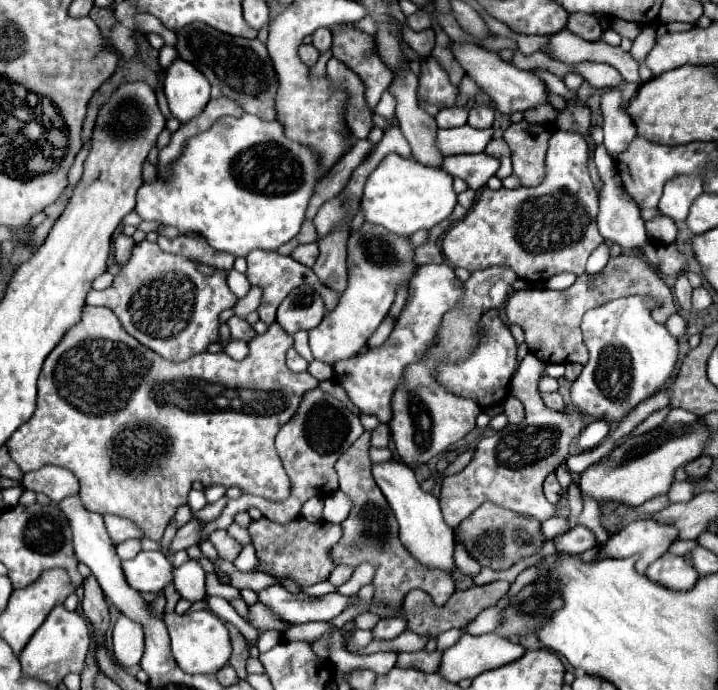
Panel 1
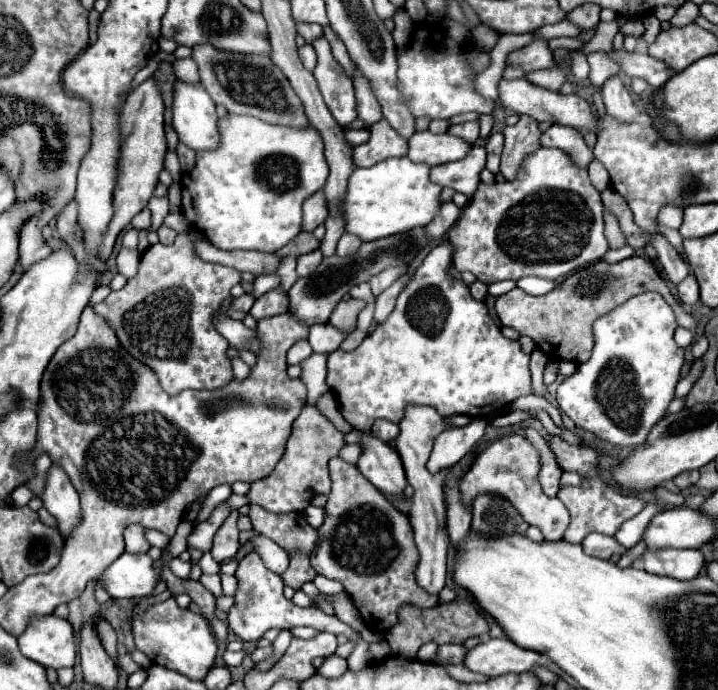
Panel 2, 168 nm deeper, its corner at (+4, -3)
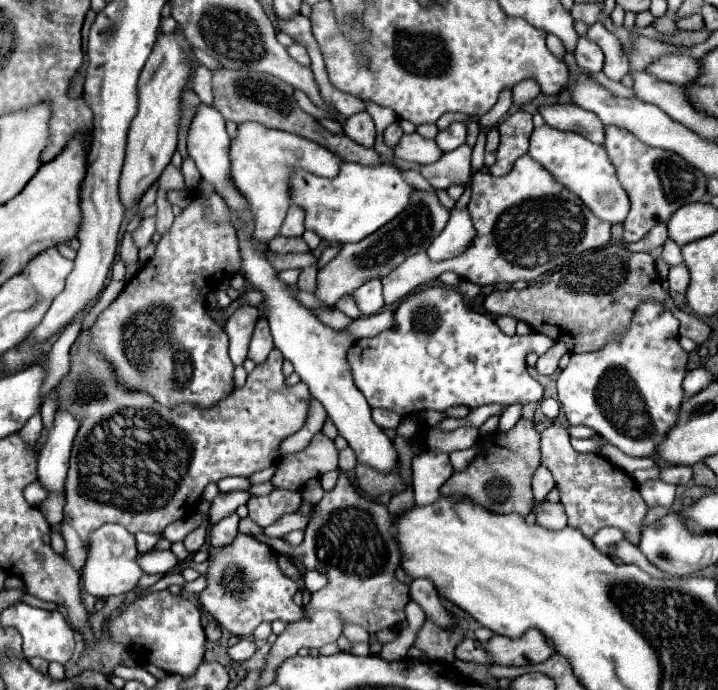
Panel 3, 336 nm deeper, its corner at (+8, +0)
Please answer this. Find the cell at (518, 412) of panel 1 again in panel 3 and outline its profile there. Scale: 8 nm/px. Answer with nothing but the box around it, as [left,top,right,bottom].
[532,466,554,500]

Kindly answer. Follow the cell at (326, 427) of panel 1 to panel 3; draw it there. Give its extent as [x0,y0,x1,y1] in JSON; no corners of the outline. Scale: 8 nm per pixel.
[272,432,338,490]

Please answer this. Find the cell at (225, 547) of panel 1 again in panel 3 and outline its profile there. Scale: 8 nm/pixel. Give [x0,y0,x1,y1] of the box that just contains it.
[210,514,240,548]

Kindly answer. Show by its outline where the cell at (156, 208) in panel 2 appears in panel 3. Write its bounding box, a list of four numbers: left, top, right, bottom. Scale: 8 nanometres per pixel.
[132,218,156,250]

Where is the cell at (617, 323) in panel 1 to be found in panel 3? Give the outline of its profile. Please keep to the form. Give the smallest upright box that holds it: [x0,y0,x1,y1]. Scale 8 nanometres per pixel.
[558,302,688,458]

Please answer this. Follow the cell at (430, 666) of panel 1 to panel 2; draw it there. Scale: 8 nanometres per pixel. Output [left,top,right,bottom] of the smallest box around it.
[430,645,466,665]

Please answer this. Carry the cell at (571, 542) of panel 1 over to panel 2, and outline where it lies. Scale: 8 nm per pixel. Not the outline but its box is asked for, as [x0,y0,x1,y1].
[580,533,626,559]

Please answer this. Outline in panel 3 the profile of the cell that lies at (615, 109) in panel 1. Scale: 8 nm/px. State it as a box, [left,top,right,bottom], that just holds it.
[586,22,628,80]

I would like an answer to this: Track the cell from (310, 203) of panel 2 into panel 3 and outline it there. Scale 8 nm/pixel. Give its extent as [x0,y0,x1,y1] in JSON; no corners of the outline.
[280,206,304,236]

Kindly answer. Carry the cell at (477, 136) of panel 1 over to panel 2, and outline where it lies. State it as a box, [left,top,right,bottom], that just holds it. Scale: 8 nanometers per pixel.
[408,131,470,167]

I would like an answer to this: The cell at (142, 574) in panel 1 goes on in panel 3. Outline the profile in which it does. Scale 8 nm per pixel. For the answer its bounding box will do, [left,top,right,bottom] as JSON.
[82,524,142,598]

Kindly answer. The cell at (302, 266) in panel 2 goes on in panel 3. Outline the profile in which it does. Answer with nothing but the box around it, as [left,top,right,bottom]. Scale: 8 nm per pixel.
[298,266,316,292]

